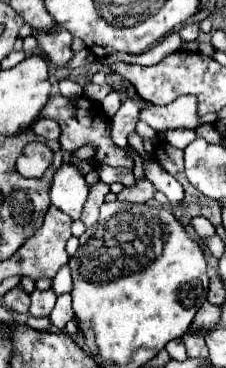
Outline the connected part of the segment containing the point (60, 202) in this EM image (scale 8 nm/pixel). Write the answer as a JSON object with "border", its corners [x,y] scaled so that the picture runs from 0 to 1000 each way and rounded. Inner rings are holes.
{"border":[[[283,446],[248,467],[221,511],[230,554],[310,592],[354,592],[381,533],[389,533],[389,505],[372,495],[372,478],[336,467],[319,446]]]}

